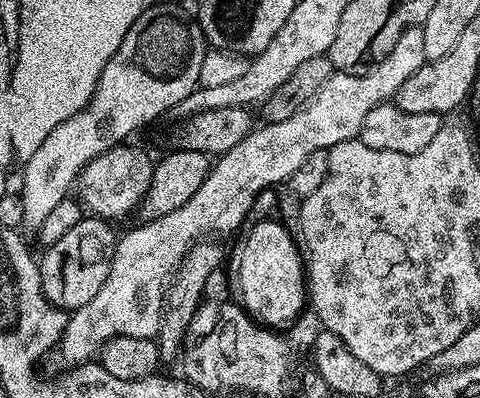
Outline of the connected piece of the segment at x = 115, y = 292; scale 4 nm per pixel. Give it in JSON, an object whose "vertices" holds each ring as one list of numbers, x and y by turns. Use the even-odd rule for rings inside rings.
{"vertices":[[421,26,407,27,407,31,399,35,391,52,370,67,366,73,333,72,327,83,323,83,317,94,299,111,295,111,291,119,283,119,283,123,265,123,254,128,253,132,247,135,247,139,243,139,243,143,231,147,231,151,216,158,212,162,207,179,203,179,203,187,199,187,199,191,195,191,195,195,191,195,191,199,187,199,187,203,179,207,179,211,171,211,171,215,163,215,154,221,141,221,134,229,120,234,117,237,117,246,113,249,111,267,107,271,103,287,99,287,99,292,96,293,95,299,91,299,91,303,69,313,69,322,59,342,61,357,66,361,66,366,92,362,111,337,135,335,156,338,161,326,161,310,165,304,166,288,189,248,202,239,217,235,213,233,238,232,255,195,259,195,261,189,280,186,280,181,281,184,288,182,289,178,295,175,295,171,299,171,299,167,307,163,307,155,327,151,335,147,335,143,360,138,363,119,367,119,369,112,375,111,375,107,392,102,399,87,403,87,405,80,410,75,415,75,415,71,419,71,419,67,423,67,425,63]]}

